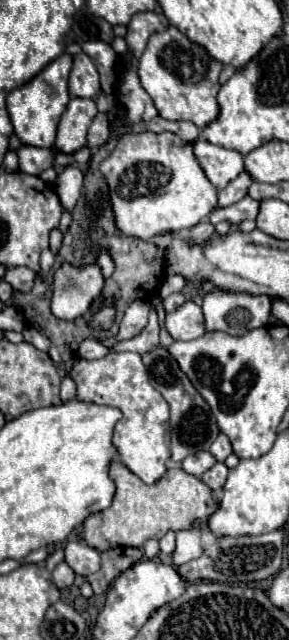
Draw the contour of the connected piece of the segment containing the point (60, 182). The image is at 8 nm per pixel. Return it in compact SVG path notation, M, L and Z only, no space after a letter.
M73 165L65 167L53 185L53 191L59 197L63 211L69 211L69 213L73 211L73 207L81 195L81 187L83 187L83 173Z

